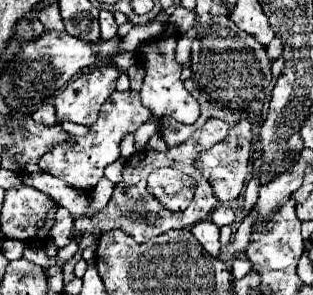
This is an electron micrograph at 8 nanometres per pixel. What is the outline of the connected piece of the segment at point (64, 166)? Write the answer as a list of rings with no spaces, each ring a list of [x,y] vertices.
[[[133,90],[113,92],[109,96],[109,100],[101,106],[99,120],[91,126],[91,132],[85,138],[75,138],[73,144],[69,144],[69,142],[57,144],[51,152],[47,152],[39,160],[39,166],[45,172],[61,178],[69,186],[91,192],[97,186],[99,178],[103,176],[105,166],[115,162],[121,156],[121,152],[119,152],[121,138],[129,132],[135,132],[149,116],[151,116],[151,112],[141,104],[141,100],[137,98],[137,92],[133,92]]]

